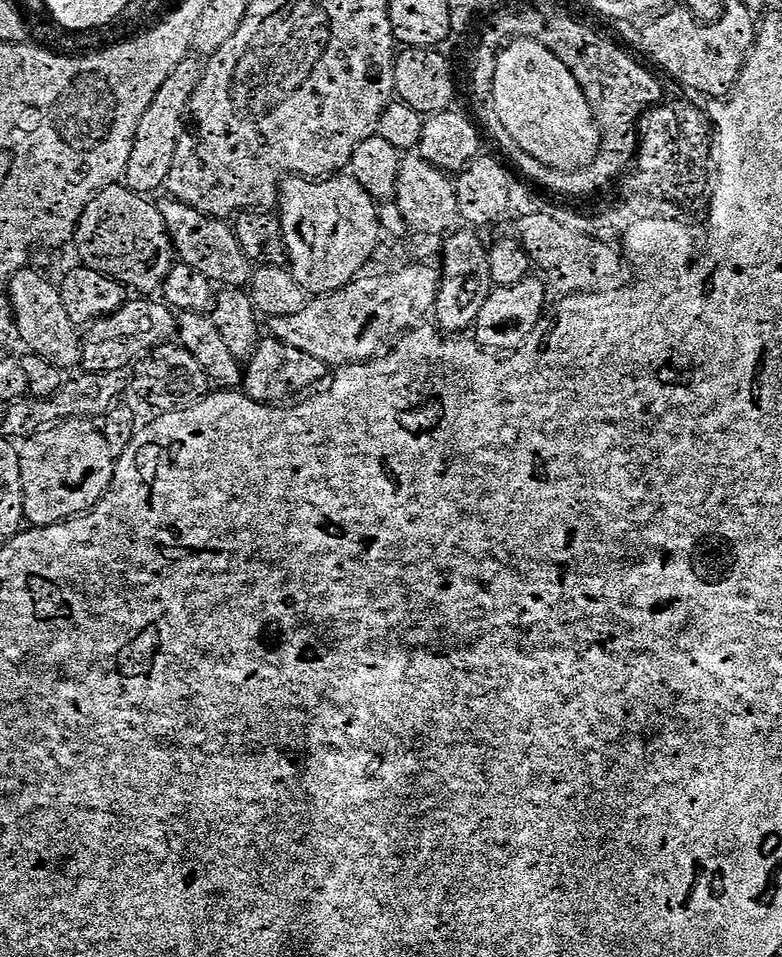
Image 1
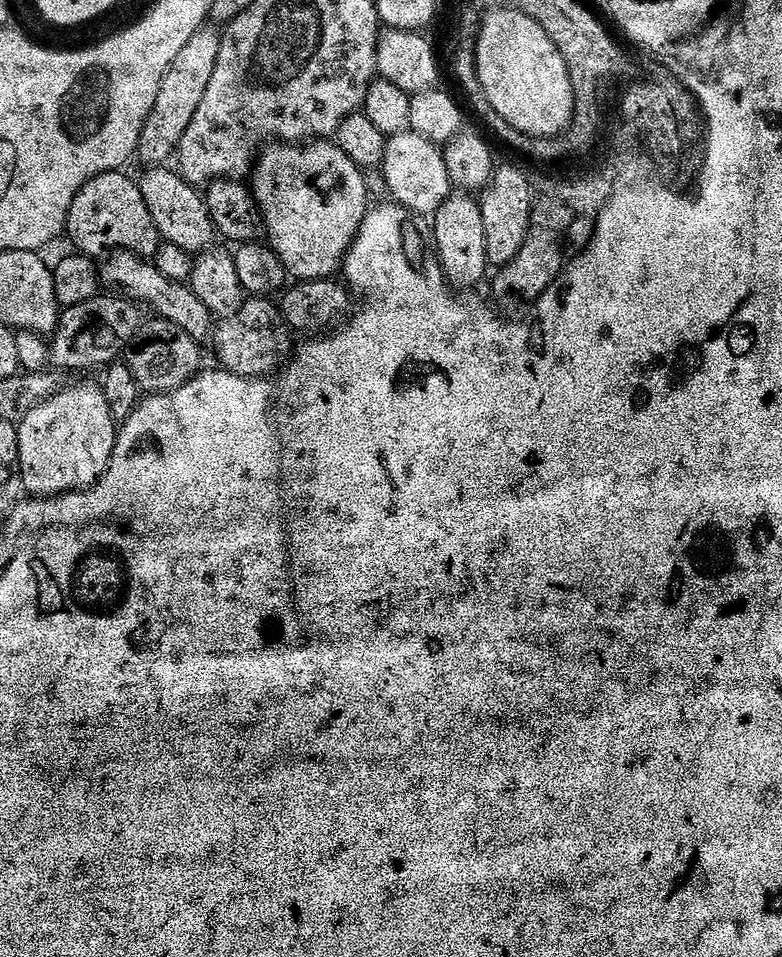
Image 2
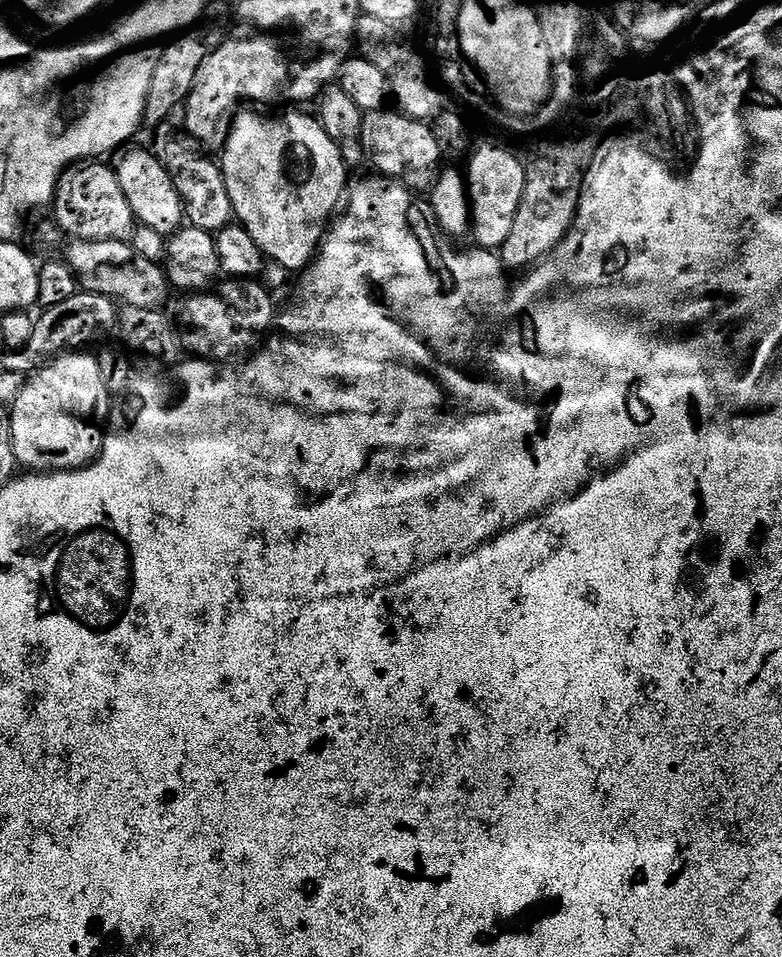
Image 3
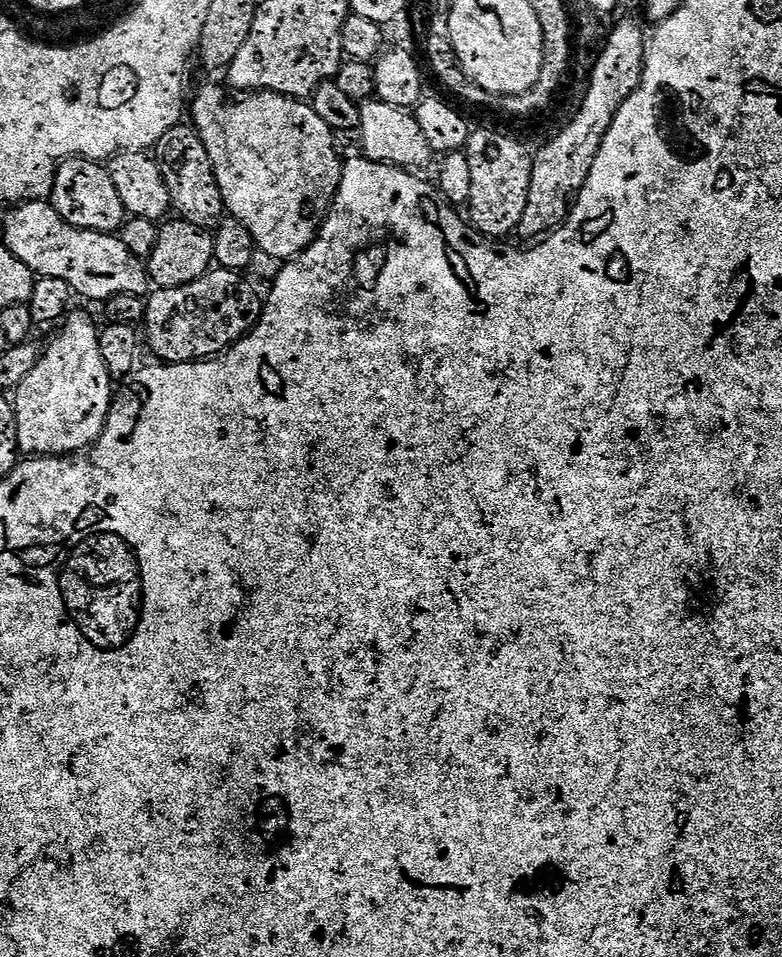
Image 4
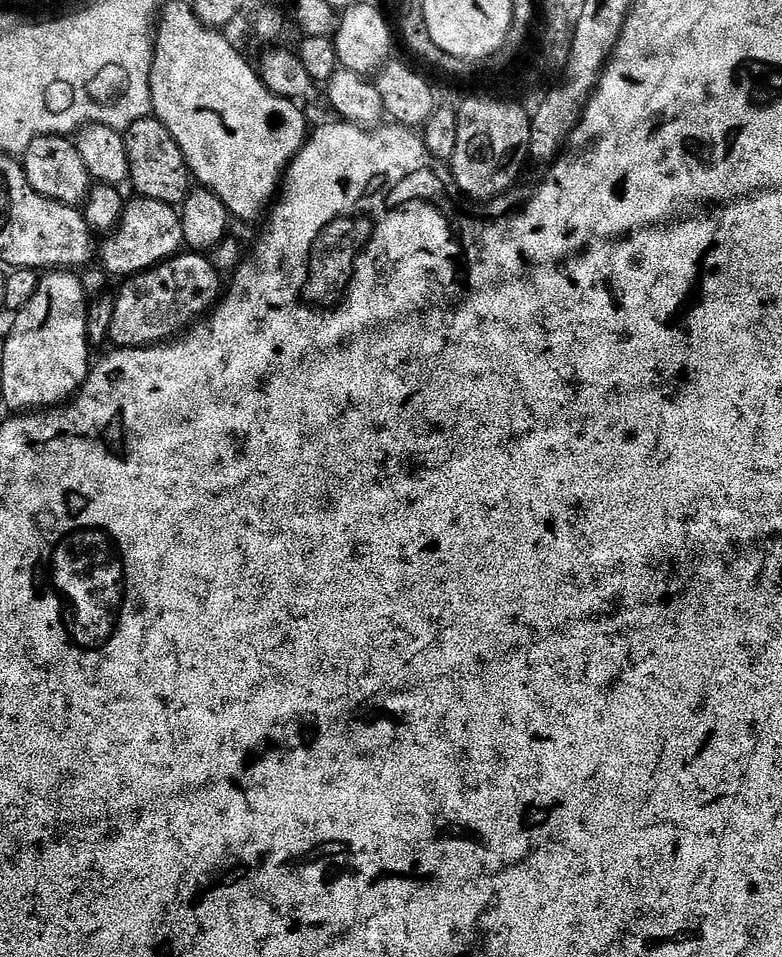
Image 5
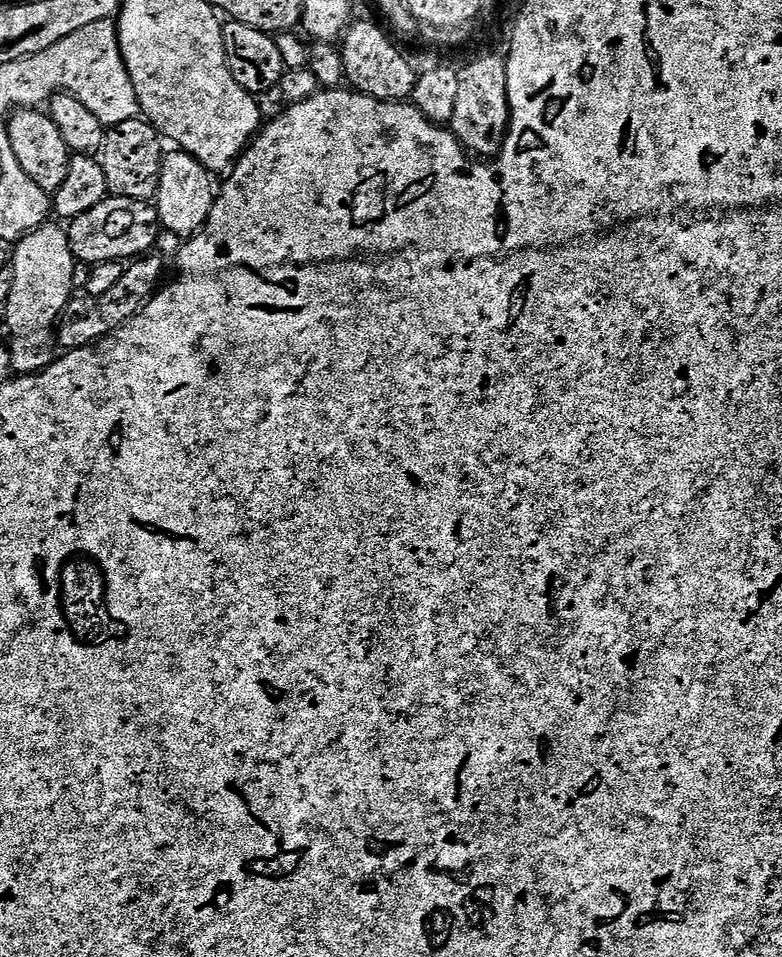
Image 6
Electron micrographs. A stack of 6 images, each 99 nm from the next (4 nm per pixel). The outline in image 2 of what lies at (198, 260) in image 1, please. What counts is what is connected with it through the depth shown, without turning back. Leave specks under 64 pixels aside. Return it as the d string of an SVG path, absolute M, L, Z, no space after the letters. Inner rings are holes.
M152 166L147 169L144 177L139 177L140 193L154 226L160 231L161 237L167 243L180 247L189 254L199 254L205 251L213 242L214 225L203 195L200 196L193 185L185 182L179 171L168 166Z

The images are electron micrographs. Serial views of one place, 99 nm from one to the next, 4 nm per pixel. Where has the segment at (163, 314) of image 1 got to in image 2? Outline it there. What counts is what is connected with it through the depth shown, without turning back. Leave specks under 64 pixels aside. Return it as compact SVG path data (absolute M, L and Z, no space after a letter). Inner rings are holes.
M100 294L95 300L64 308L59 324L50 336L51 363L72 372L84 372L99 364L111 365L117 359L115 356L135 338L140 328L139 311L141 309L133 301L112 294Z

